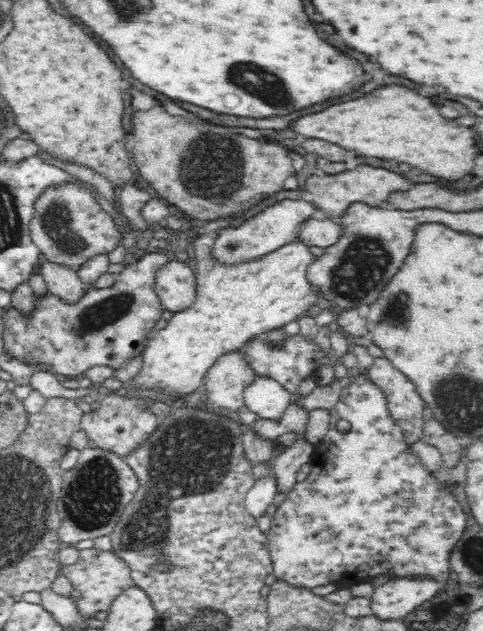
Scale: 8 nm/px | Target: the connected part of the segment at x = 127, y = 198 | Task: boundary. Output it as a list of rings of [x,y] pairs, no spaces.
[[[135,184],[126,186],[126,188],[121,190],[117,202],[119,202],[120,212],[124,216],[124,220],[126,220],[125,222],[127,222],[126,224],[128,224],[130,230],[144,232],[148,228],[149,224],[142,216],[142,208],[150,200],[149,194],[136,187]]]

